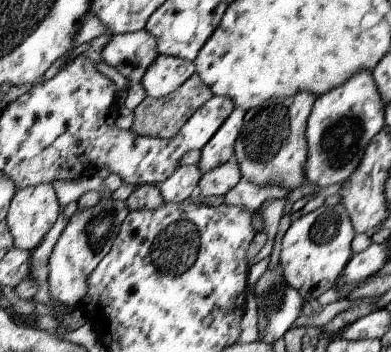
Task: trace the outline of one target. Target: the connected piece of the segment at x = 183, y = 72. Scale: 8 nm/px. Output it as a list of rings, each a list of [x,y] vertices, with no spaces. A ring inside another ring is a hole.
[[[159,55],[151,68],[145,70],[141,84],[146,94],[153,98],[167,98],[194,73],[193,62],[169,55]]]

